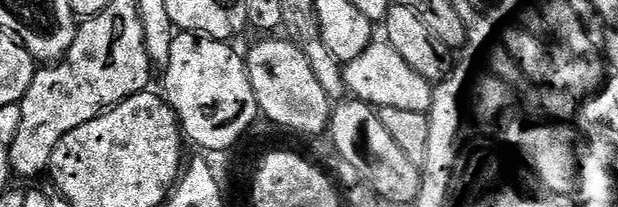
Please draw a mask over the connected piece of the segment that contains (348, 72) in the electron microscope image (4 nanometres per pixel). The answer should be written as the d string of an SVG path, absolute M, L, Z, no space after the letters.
M373 42L362 54L343 65L344 87L357 100L377 109L394 106L394 110L414 110L427 113L432 100L429 81L423 80L386 42Z

